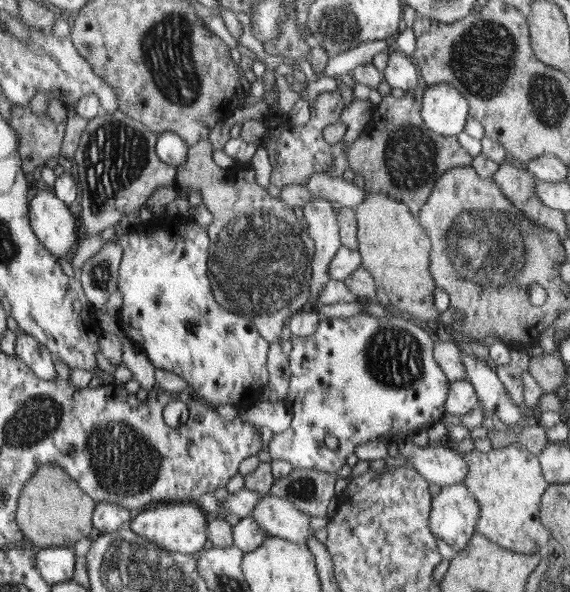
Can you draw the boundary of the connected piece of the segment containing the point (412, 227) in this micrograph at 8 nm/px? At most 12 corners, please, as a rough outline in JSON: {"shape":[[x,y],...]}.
{"shape":[[354,207],[361,267],[392,312],[439,315],[429,243],[410,207]]}

